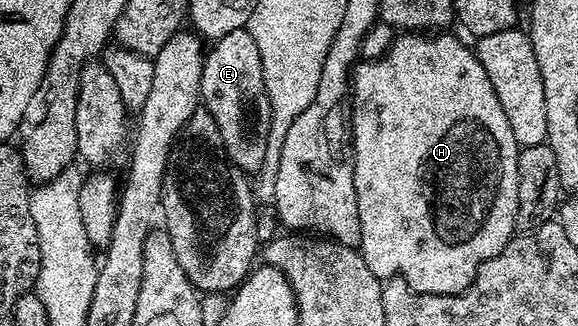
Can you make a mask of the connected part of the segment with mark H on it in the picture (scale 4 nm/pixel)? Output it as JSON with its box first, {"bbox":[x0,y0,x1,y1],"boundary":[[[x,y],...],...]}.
{"bbox":[350,32,521,294],"boundary":[[[404,32],[392,41],[392,46],[386,51],[382,57],[371,60],[364,60],[353,69],[350,75],[350,137],[352,140],[352,163],[354,164],[354,192],[358,196],[358,220],[362,224],[362,236],[360,237],[360,245],[358,247],[360,254],[366,260],[366,268],[370,268],[370,272],[374,272],[374,276],[381,280],[385,278],[399,277],[406,280],[406,284],[410,284],[412,290],[418,291],[420,294],[460,294],[474,280],[474,276],[478,272],[480,265],[486,260],[490,260],[490,256],[498,256],[498,252],[502,252],[502,248],[506,248],[506,244],[517,233],[516,217],[518,216],[518,156],[521,147],[517,146],[514,140],[514,132],[510,132],[510,123],[506,120],[506,112],[502,108],[502,104],[498,100],[498,92],[494,92],[494,84],[490,84],[490,76],[486,76],[486,68],[482,68],[482,64],[476,56],[475,49],[471,45],[468,46],[464,42],[459,42],[454,35],[448,34],[452,32]]]}

